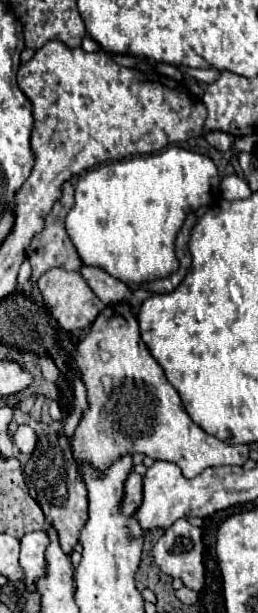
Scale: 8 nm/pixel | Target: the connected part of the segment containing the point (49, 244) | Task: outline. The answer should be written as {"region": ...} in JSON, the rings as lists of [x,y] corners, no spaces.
{"region":[[[65,182],[63,198],[53,206],[49,216],[45,218],[43,232],[33,238],[33,276],[31,276],[33,284],[49,268],[55,266],[61,266],[65,270],[81,268],[81,258],[65,230],[65,216],[75,204],[73,194],[75,194],[73,184]]]}

